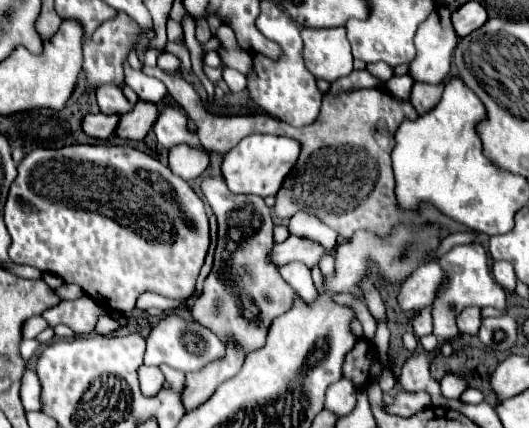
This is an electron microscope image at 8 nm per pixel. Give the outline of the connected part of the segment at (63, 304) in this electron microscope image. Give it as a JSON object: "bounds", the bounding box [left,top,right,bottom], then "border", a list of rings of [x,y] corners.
{"bounds":[42,295,106,335],"border":[[[84,295],[76,301],[62,299],[58,305],[48,309],[42,317],[50,323],[50,327],[56,327],[62,323],[62,325],[68,325],[74,333],[82,335],[82,333],[94,331],[96,319],[100,315],[106,315],[106,309],[102,305],[98,305],[94,299]]]}

